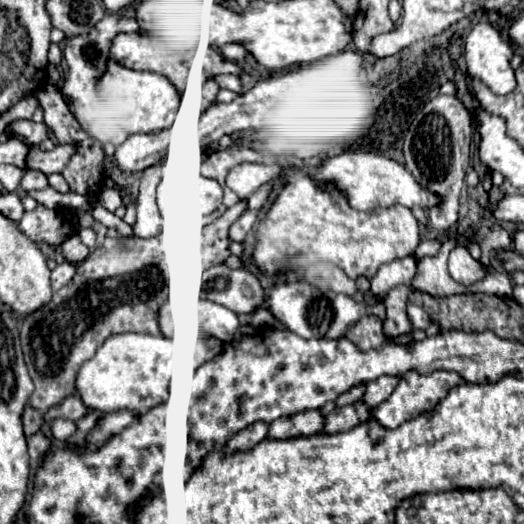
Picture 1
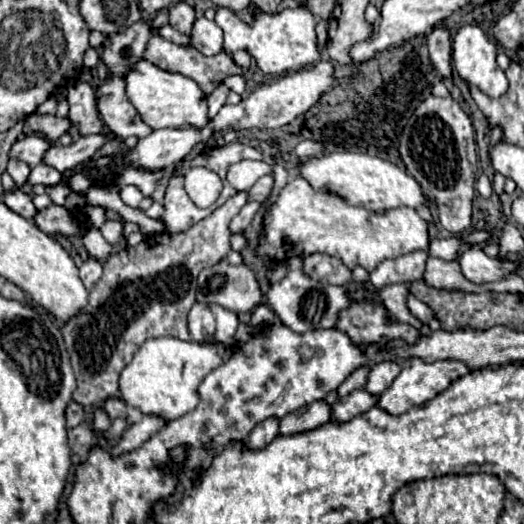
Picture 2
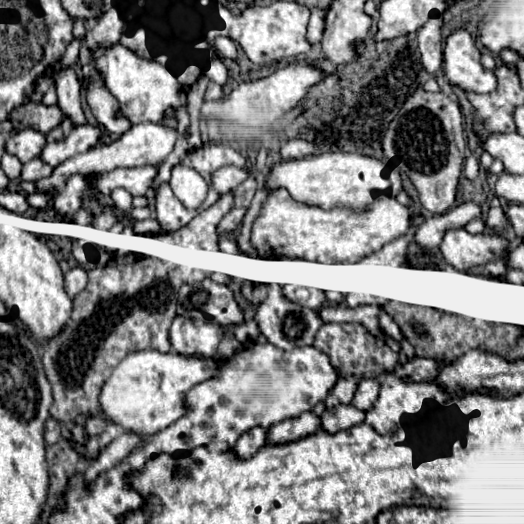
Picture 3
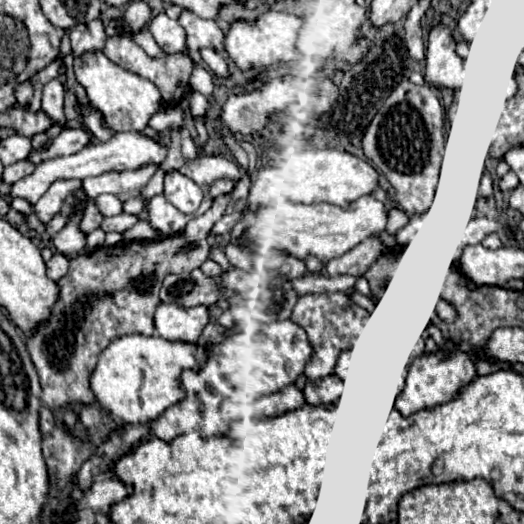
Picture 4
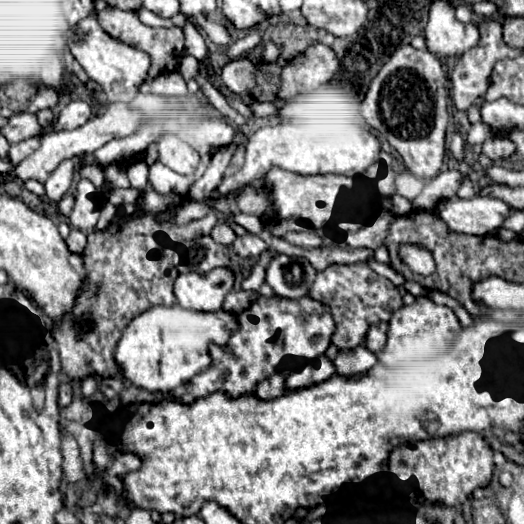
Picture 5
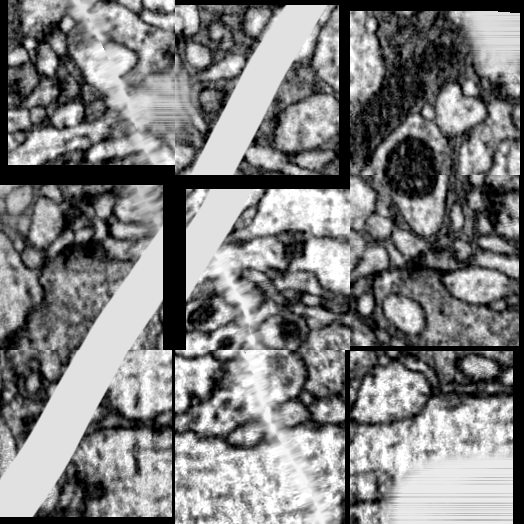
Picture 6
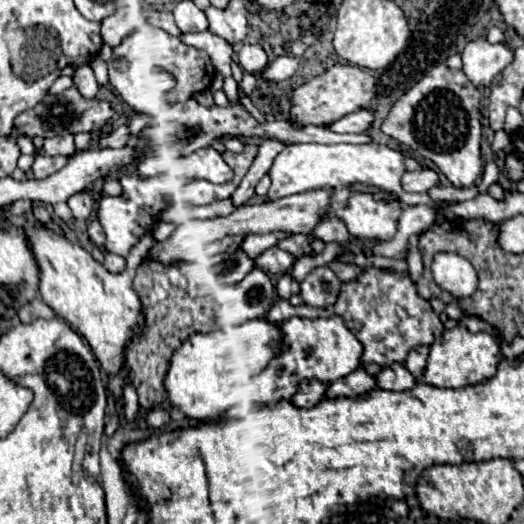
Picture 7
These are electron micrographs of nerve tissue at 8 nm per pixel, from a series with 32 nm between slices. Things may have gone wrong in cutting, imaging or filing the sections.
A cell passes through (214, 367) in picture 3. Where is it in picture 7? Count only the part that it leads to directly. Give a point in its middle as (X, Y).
(206, 374)

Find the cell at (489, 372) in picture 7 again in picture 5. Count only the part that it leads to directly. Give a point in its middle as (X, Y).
(416, 333)

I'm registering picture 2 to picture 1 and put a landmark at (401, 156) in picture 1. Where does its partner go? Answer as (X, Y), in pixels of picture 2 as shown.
(402, 159)

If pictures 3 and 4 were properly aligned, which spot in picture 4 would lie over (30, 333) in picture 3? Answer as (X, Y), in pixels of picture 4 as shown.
(12, 317)

